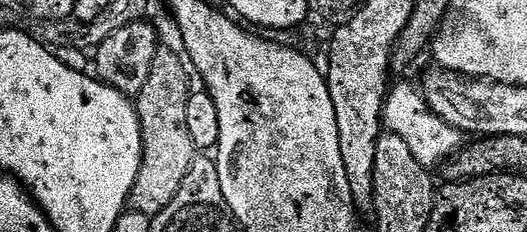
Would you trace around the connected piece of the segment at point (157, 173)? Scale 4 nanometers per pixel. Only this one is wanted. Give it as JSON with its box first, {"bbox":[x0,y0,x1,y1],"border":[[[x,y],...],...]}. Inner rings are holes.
{"bbox":[129,47,194,216],"border":[[[159,47],[152,60],[151,74],[135,97],[136,115],[140,118],[143,158],[131,190],[129,207],[147,216],[165,210],[176,198],[184,177],[194,165],[192,134],[188,123],[187,102],[192,93],[189,71],[181,55]],[[180,58],[181,62],[180,63]],[[184,66],[185,70],[184,71]],[[188,73],[188,74],[187,74]]]}

